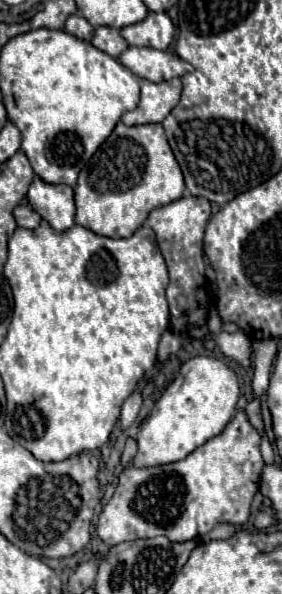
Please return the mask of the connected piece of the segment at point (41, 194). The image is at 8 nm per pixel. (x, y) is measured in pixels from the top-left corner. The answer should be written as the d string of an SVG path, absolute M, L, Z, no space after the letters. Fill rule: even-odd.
M34 177L28 201L56 231L66 231L74 225L74 191L70 185L50 185Z

